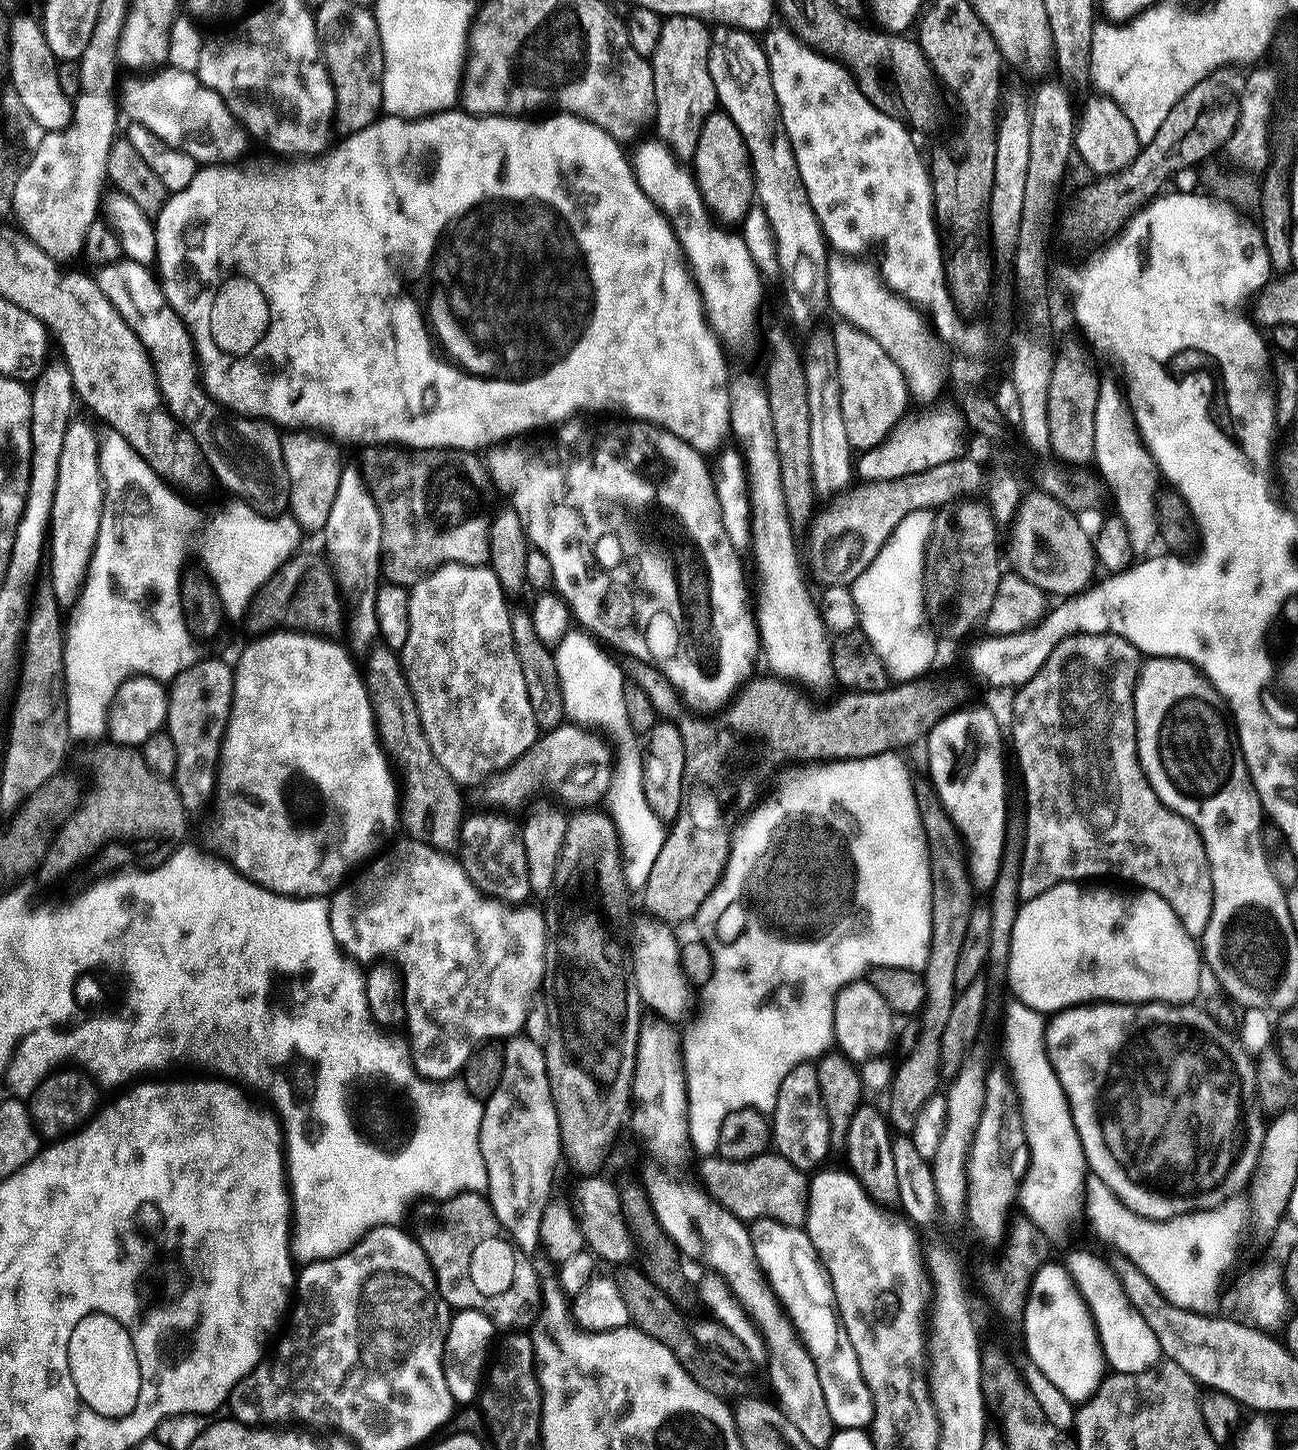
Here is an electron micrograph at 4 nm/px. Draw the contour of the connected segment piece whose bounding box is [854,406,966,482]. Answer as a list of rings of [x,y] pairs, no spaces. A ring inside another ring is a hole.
[[[931,406],[921,408],[924,408],[921,412],[913,411],[901,417],[885,440],[878,446],[867,449],[861,455],[864,457],[855,461],[854,472],[857,477],[861,476],[861,481],[896,480],[951,462],[952,452],[959,452],[956,448],[956,436],[966,436],[960,428],[960,423],[964,420],[956,420],[952,412],[936,412]]]

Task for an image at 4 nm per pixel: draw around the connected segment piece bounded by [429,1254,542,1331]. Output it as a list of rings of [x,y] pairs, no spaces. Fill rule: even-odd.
[[[442,1254],[440,1260],[434,1260],[429,1263],[436,1276],[434,1279],[436,1292],[439,1299],[447,1306],[452,1306],[454,1310],[464,1311],[470,1308],[476,1308],[484,1311],[491,1317],[493,1325],[500,1330],[521,1331],[531,1329],[531,1325],[539,1319],[542,1307],[542,1292],[541,1292],[541,1277],[531,1260],[527,1255],[517,1255],[514,1264],[513,1282],[504,1293],[495,1294],[492,1297],[487,1297],[472,1284],[470,1277],[467,1274],[469,1257],[454,1256],[451,1254]]]

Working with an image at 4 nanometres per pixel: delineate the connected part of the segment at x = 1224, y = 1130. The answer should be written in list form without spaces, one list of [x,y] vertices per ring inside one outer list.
[[[1093,1002],[1090,1004],[1085,1004],[1083,1006],[1077,1006],[1074,1008],[1066,1008],[1063,1012],[1055,1013],[1047,1021],[1044,1030],[1044,1045],[1048,1051],[1048,1057],[1052,1063],[1052,1069],[1054,1074],[1058,1078],[1058,1082],[1062,1086],[1065,1096],[1068,1097],[1068,1108],[1072,1111],[1072,1121],[1074,1126],[1078,1130],[1078,1138],[1082,1142],[1084,1147],[1084,1159],[1086,1161],[1087,1167],[1090,1169],[1092,1176],[1097,1176],[1102,1178],[1102,1182],[1106,1182],[1106,1186],[1110,1189],[1113,1194],[1116,1195],[1116,1199],[1120,1201],[1121,1204],[1125,1204],[1130,1211],[1137,1212],[1140,1216],[1147,1217],[1148,1220],[1171,1220],[1174,1213],[1177,1211],[1178,1205],[1181,1203],[1182,1198],[1172,1198],[1170,1194],[1162,1194],[1160,1192],[1160,1182],[1162,1182],[1162,1188],[1164,1186],[1172,1186],[1176,1184],[1176,1180],[1172,1176],[1201,1176],[1205,1182],[1211,1182],[1211,1180],[1220,1180],[1228,1172],[1228,1147],[1232,1144],[1232,1135],[1236,1132],[1236,1127],[1240,1124],[1240,1116],[1242,1116],[1242,1106],[1220,1106],[1220,1056],[1226,1051],[1225,1045],[1220,1044],[1220,1040],[1216,1037],[1216,1032],[1212,1029],[1212,1020],[1207,1016],[1209,1013],[1205,1011],[1203,1007],[1196,1008],[1192,1004],[1157,1004],[1155,1002],[1151,1004],[1117,1004],[1115,1002]]]

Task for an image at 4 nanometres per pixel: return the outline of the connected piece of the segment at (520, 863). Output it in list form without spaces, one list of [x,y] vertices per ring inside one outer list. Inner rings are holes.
[[[469,815],[464,821],[462,840],[463,863],[470,866],[471,875],[482,882],[485,893],[510,902],[524,902],[527,901],[524,899],[529,899],[526,848],[523,845],[521,829],[517,825],[496,816]]]

